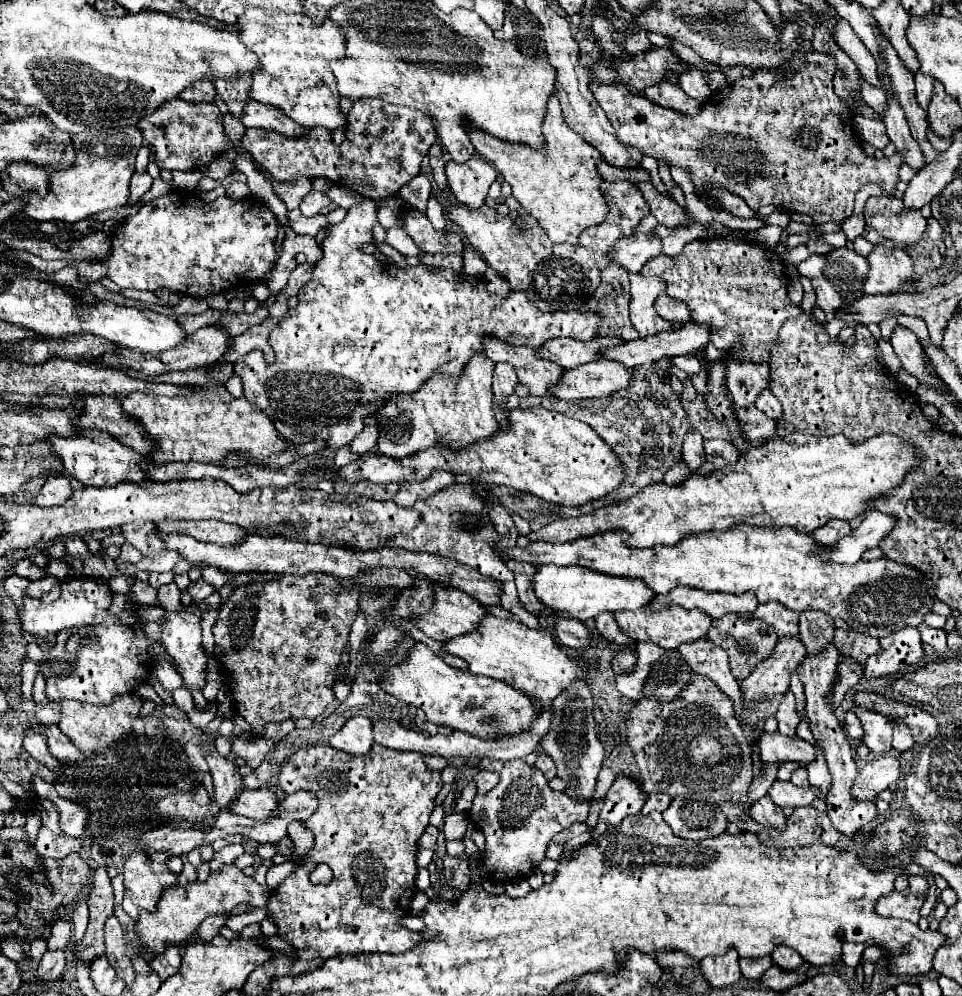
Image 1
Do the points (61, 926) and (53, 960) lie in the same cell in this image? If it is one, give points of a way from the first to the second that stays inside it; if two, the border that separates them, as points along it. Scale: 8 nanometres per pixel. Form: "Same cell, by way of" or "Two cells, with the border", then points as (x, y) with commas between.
Two cells, with the border (47, 948), (50, 948), (51, 950), (63, 948), (66, 950)

